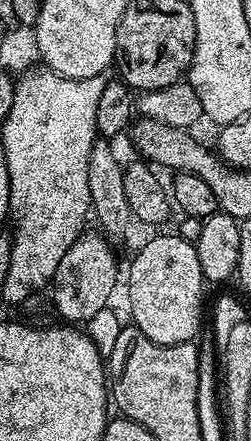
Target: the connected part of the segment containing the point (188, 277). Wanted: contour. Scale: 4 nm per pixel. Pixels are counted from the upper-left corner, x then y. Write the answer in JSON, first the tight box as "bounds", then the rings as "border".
{"bounds":[130,233,204,346],"border":[[[159,233],[148,244],[140,248],[133,255],[134,263],[130,266],[130,314],[133,325],[148,336],[156,344],[171,346],[172,344],[184,344],[194,342],[203,329],[202,323],[202,286],[204,279],[200,272],[200,256],[197,245],[184,240],[178,233]]]}

